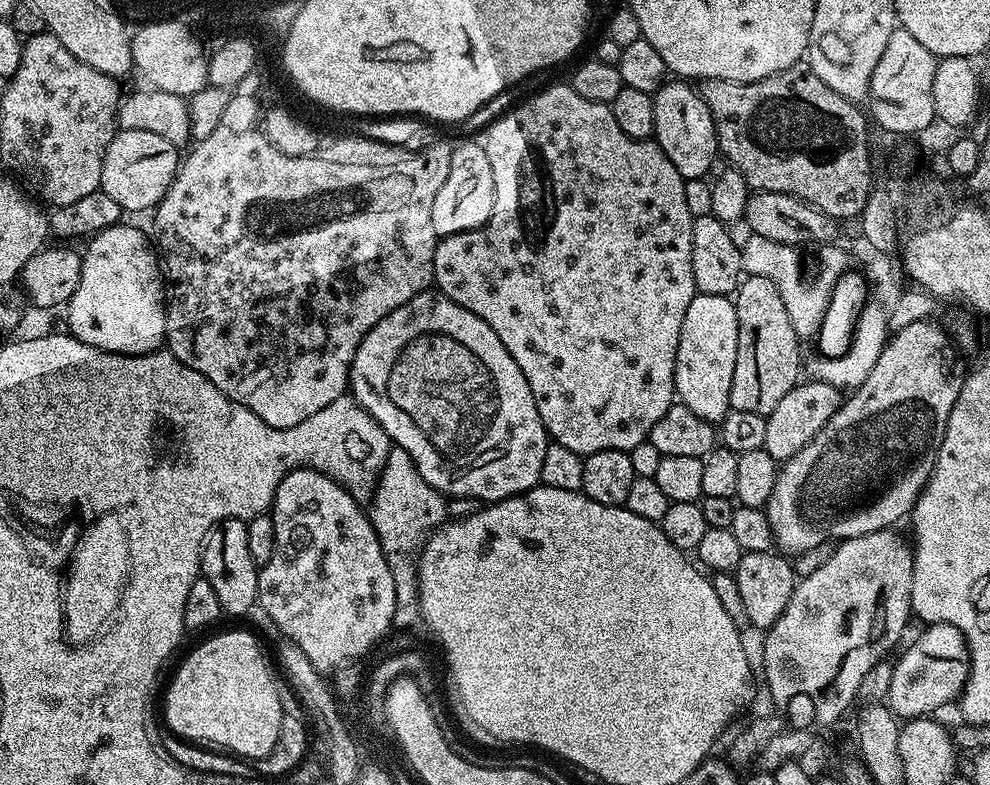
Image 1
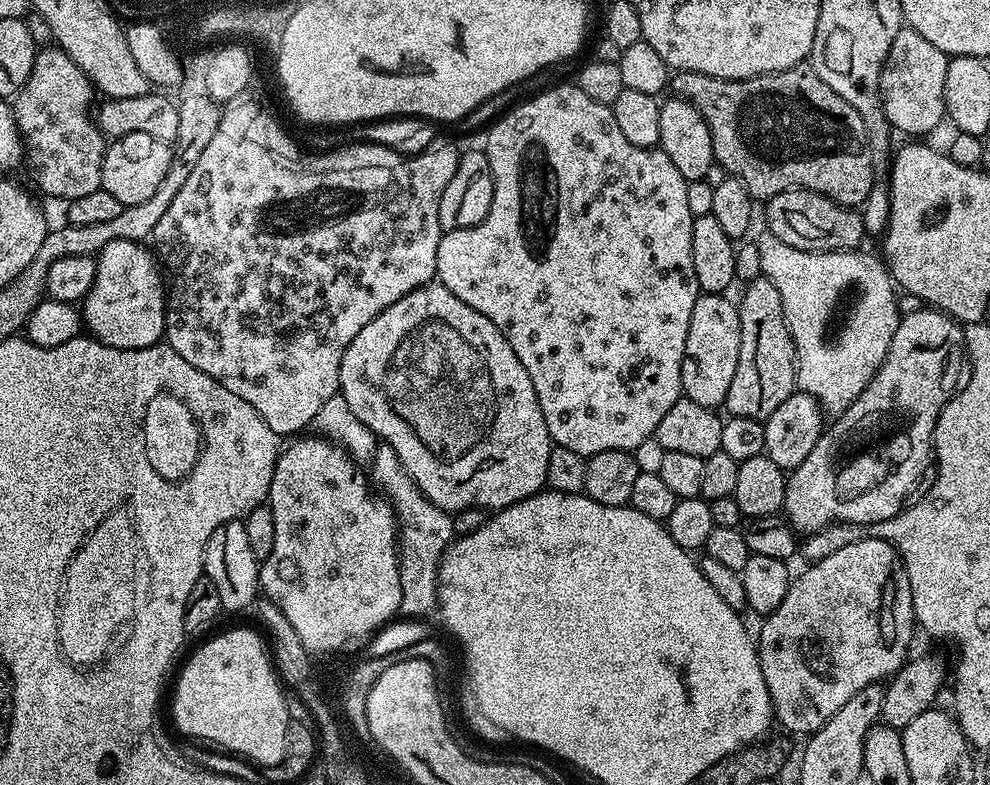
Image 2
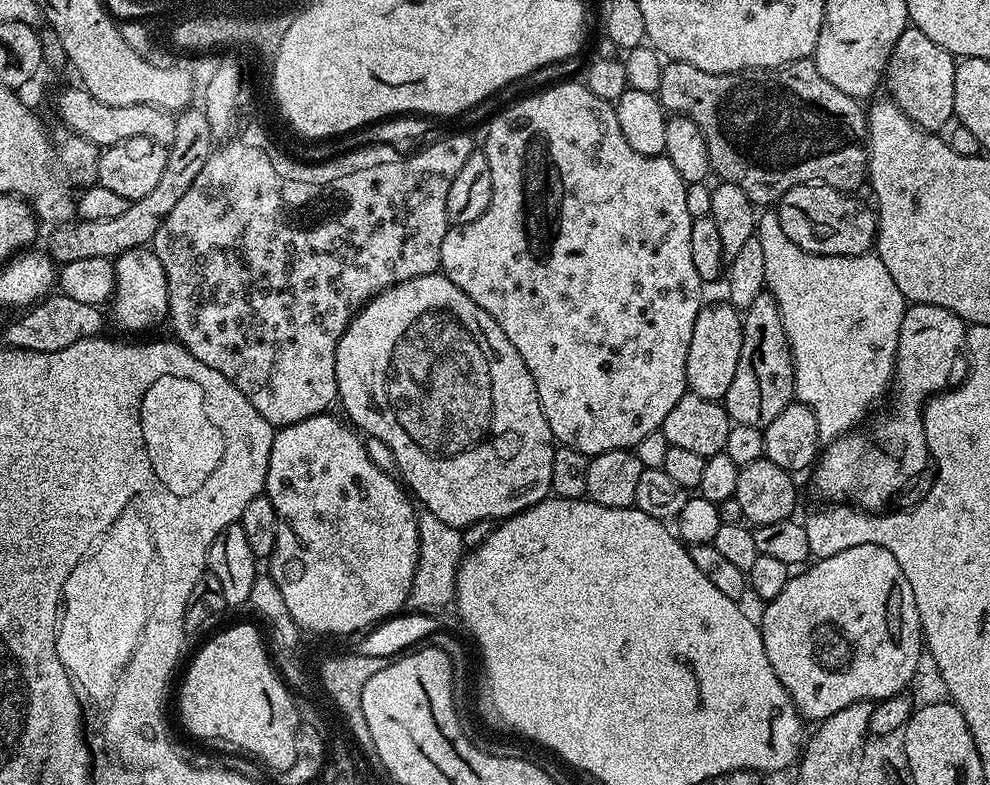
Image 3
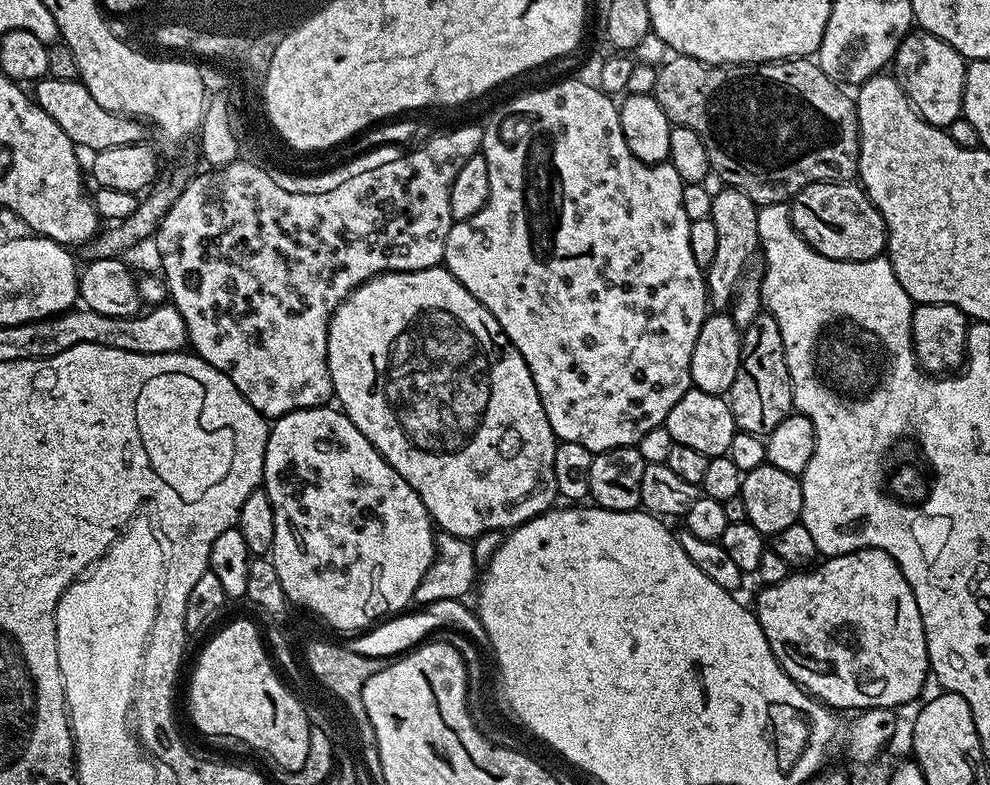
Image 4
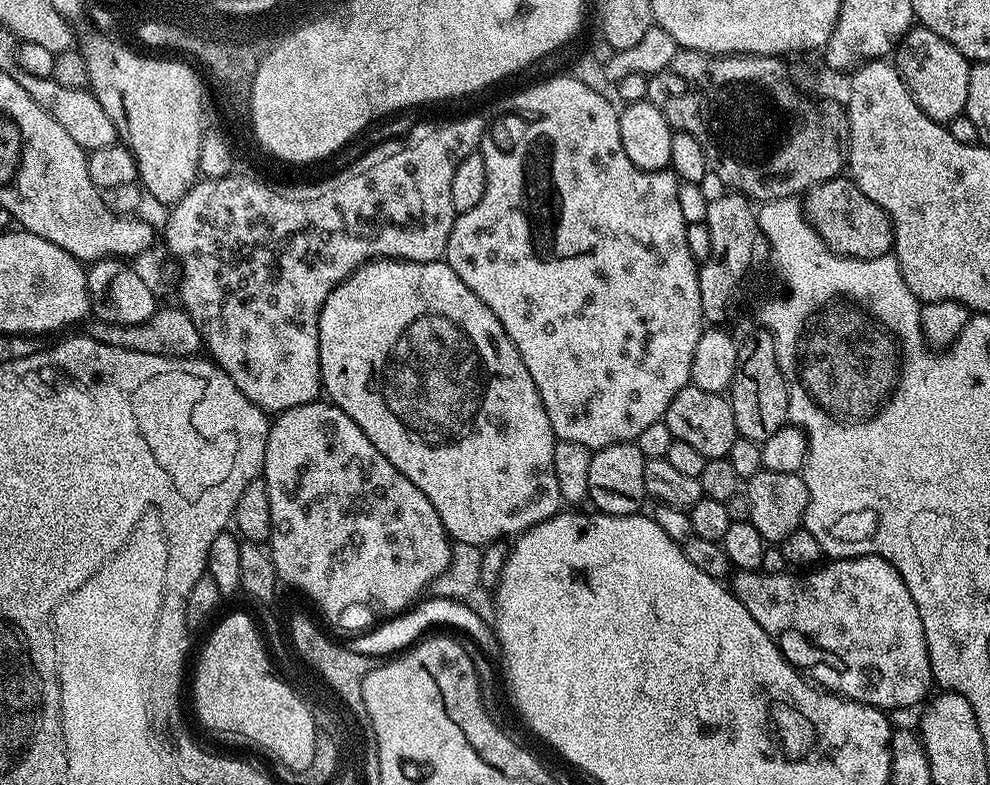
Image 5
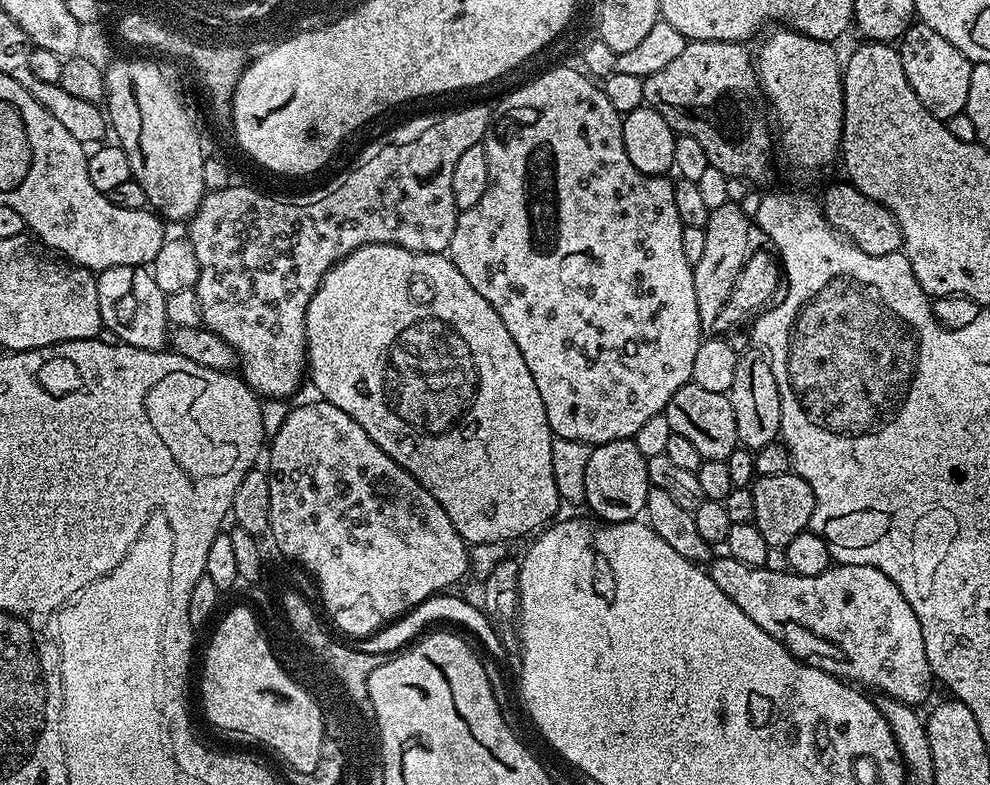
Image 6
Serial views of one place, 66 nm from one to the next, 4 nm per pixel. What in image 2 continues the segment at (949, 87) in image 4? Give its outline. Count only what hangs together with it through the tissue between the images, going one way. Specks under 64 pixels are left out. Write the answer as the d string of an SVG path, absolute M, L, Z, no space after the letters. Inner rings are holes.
M907 26L901 27L880 75L880 105L897 133L905 132L908 138L924 138L939 126L940 119L945 119L944 91L949 59L938 46L926 42L922 34Z

